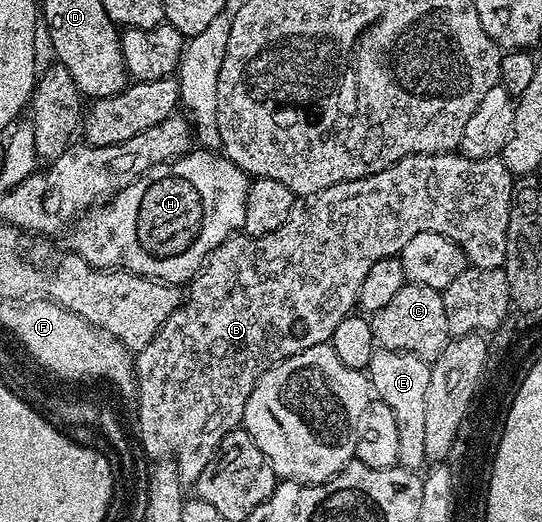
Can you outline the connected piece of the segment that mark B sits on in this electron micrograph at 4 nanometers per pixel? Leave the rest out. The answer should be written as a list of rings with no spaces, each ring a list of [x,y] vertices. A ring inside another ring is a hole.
[[[444,151],[441,155],[412,155],[403,157],[395,165],[383,169],[374,175],[362,179],[352,179],[339,185],[331,185],[314,195],[303,195],[293,200],[291,217],[279,225],[275,233],[266,235],[232,235],[223,245],[219,245],[209,254],[205,266],[189,280],[183,295],[183,305],[167,317],[167,321],[155,333],[155,337],[135,355],[135,396],[137,395],[137,431],[141,434],[141,447],[153,458],[153,461],[172,461],[179,473],[182,484],[196,484],[197,479],[208,471],[219,445],[227,433],[238,430],[242,426],[241,418],[247,409],[247,397],[251,397],[251,389],[259,381],[259,377],[276,363],[282,363],[287,357],[303,353],[303,349],[311,349],[320,343],[329,343],[335,333],[335,325],[343,321],[358,306],[361,298],[361,286],[371,273],[371,265],[380,259],[391,259],[400,256],[403,245],[415,237],[415,233],[443,233],[455,245],[463,249],[466,260],[479,269],[504,268],[507,257],[507,221],[511,213],[511,197],[513,196],[513,180],[515,176],[507,169],[507,165],[498,156],[472,159],[460,153]]]

